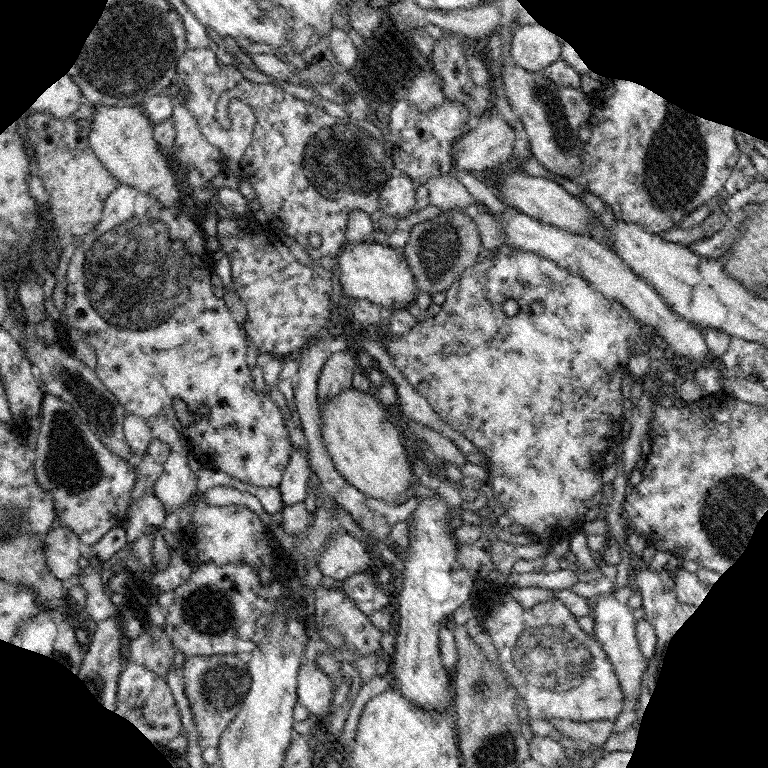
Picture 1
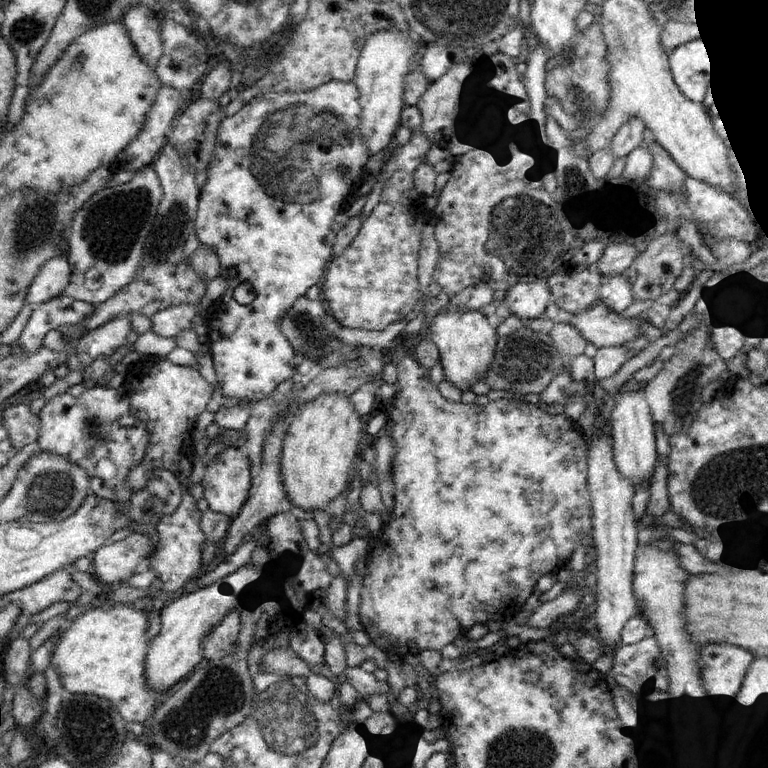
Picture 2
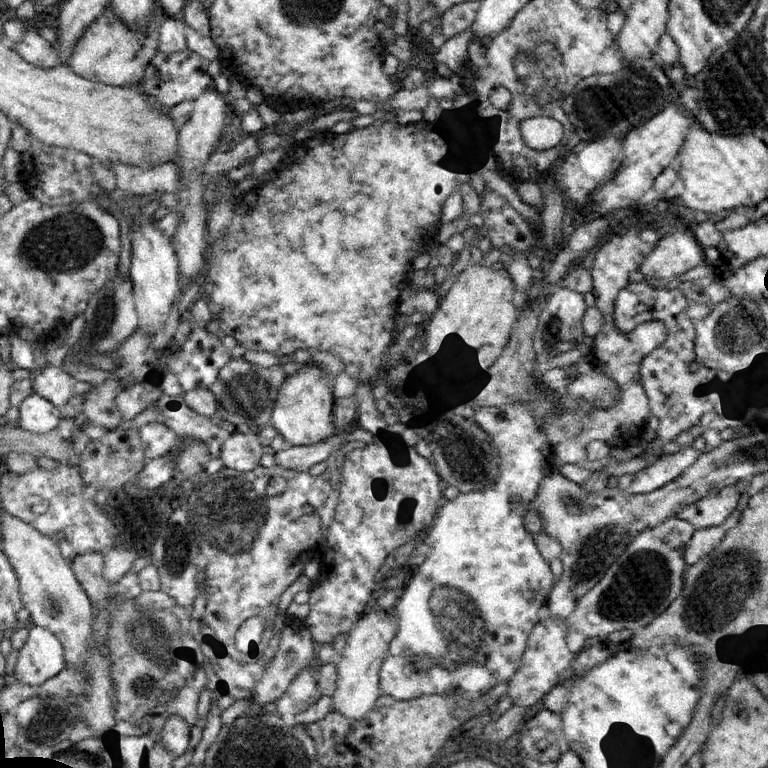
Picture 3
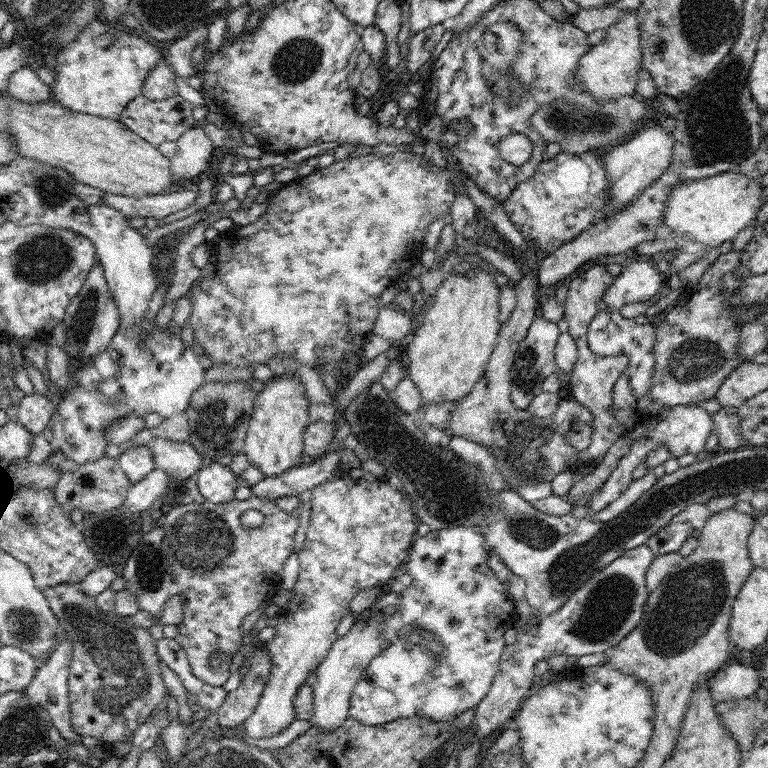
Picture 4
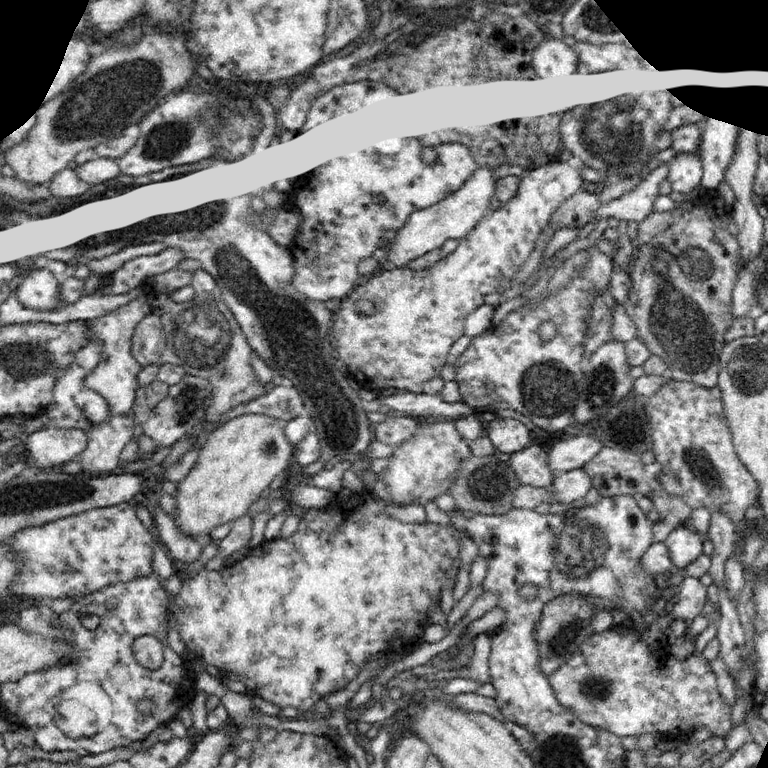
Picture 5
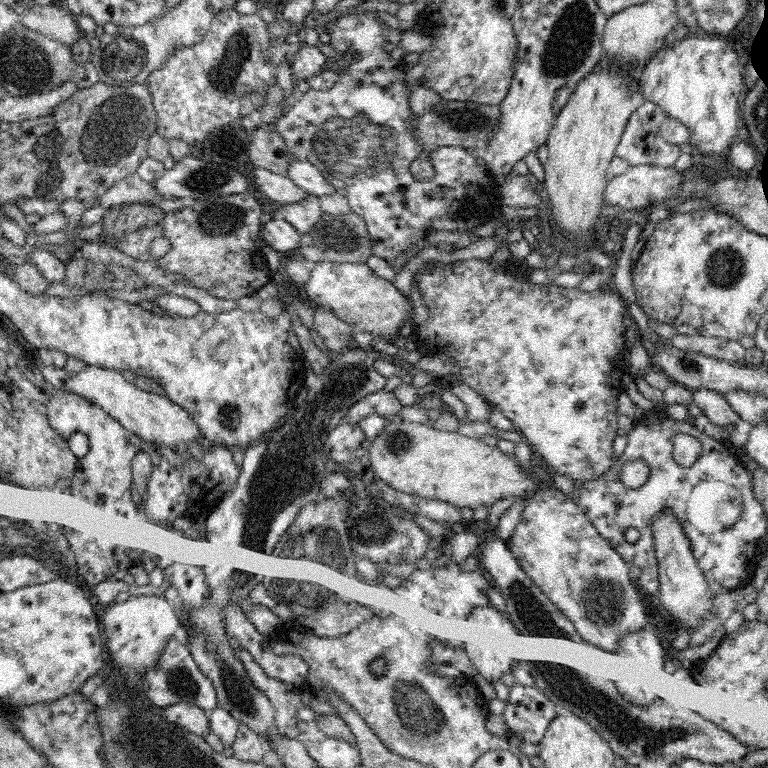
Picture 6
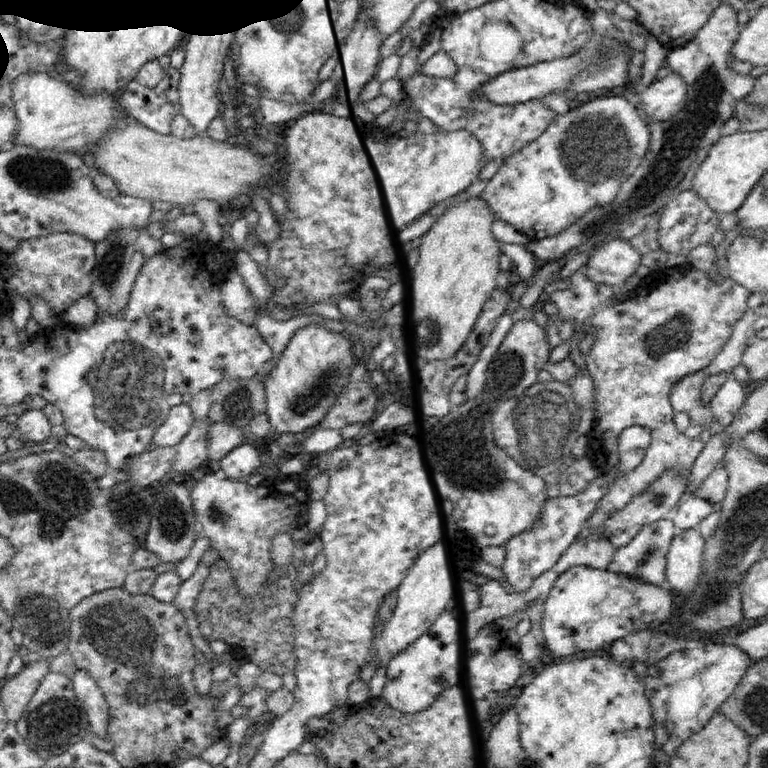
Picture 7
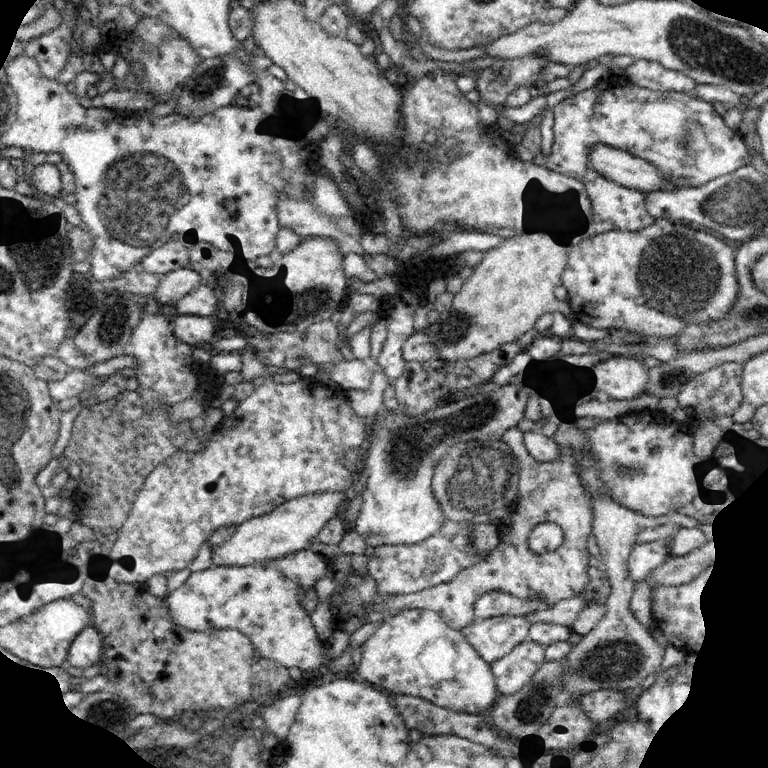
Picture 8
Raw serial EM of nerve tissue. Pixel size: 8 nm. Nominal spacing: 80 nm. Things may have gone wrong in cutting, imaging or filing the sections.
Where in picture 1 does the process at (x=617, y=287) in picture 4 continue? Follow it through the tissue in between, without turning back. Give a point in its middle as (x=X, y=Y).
(x=314, y=691)

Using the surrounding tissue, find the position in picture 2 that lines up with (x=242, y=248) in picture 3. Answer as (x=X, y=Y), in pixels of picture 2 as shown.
(x=553, y=502)

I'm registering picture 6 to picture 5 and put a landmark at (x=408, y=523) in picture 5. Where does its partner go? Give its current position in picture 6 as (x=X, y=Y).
(x=414, y=294)

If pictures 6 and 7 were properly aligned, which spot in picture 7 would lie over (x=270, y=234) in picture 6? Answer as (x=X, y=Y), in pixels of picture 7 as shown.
(x=239, y=470)

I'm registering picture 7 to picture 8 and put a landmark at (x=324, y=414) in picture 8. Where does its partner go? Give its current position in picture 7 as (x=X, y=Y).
(x=405, y=459)

